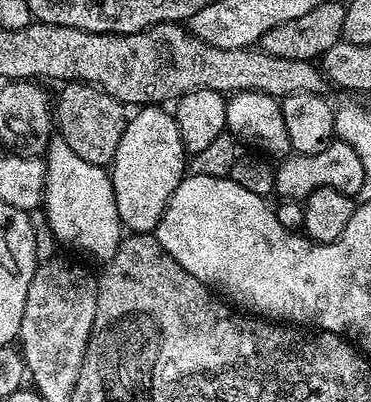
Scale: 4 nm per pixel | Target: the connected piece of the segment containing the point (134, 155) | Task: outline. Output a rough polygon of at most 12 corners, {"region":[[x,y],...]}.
{"region":[[177,117],[126,119],[111,165],[121,227],[156,233],[187,175]]}

